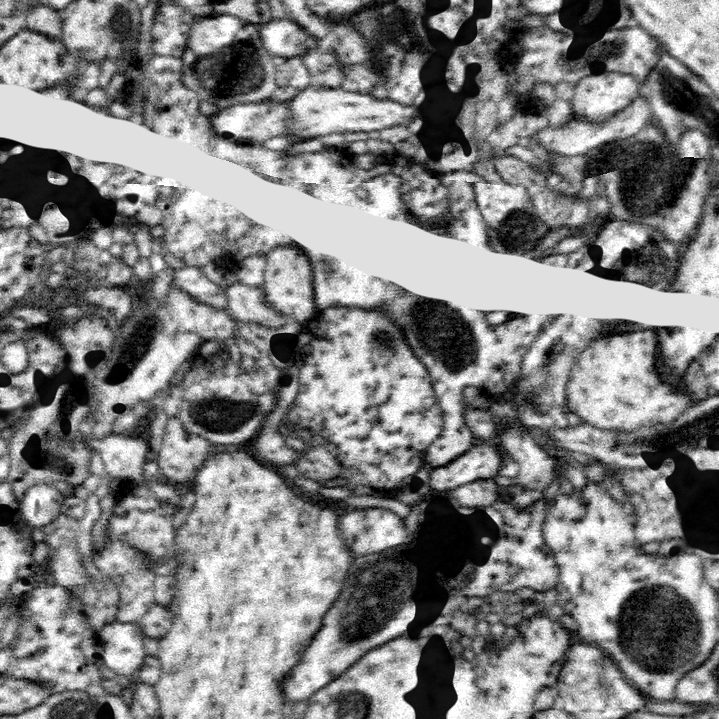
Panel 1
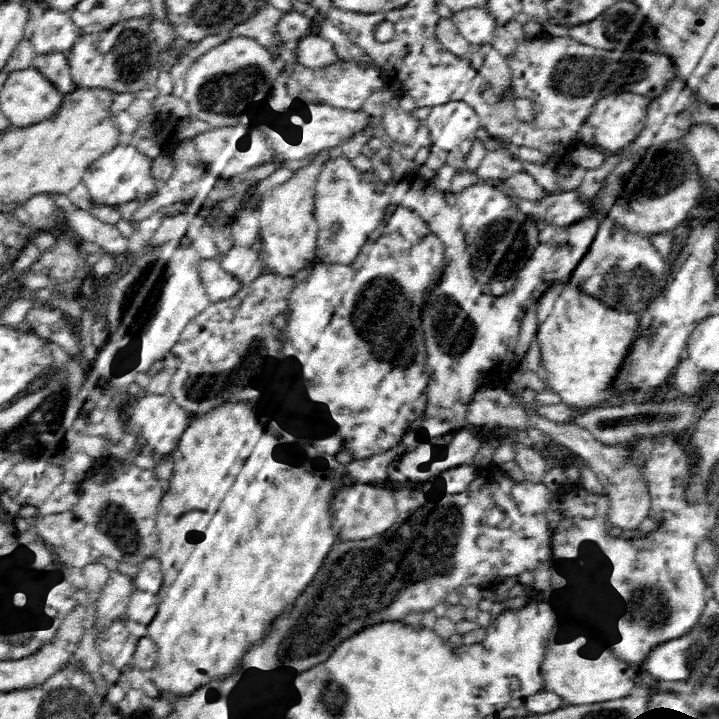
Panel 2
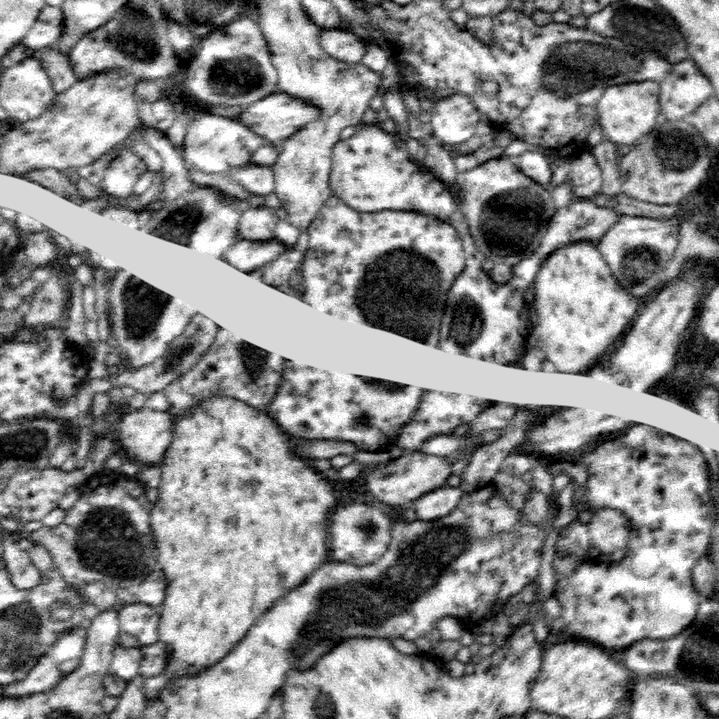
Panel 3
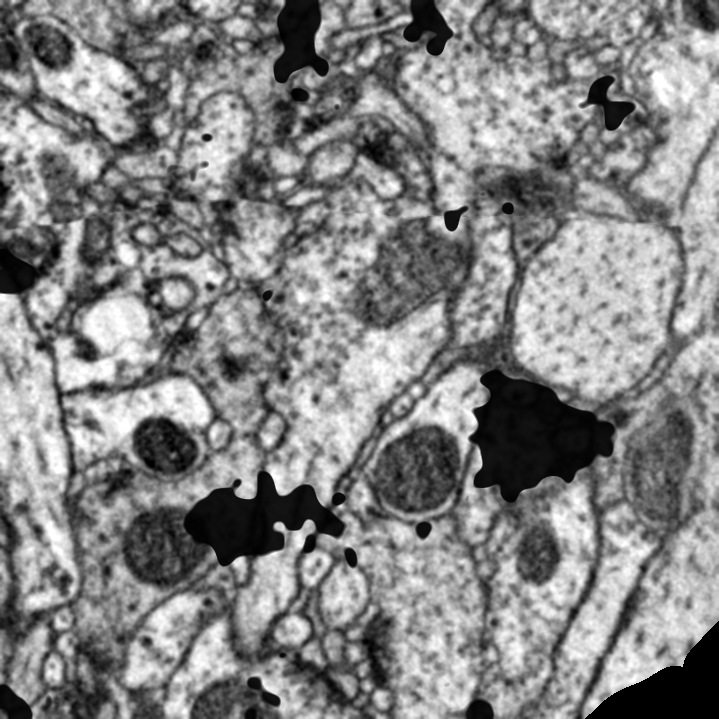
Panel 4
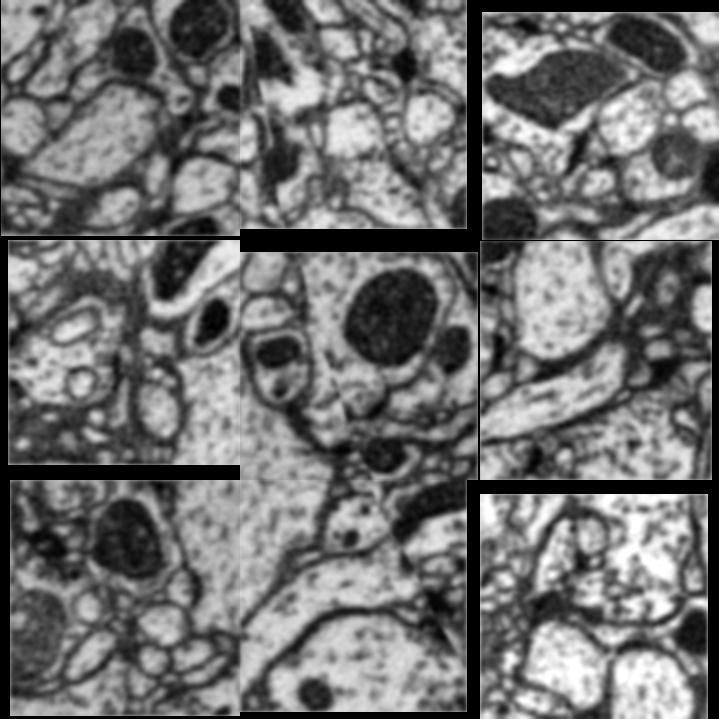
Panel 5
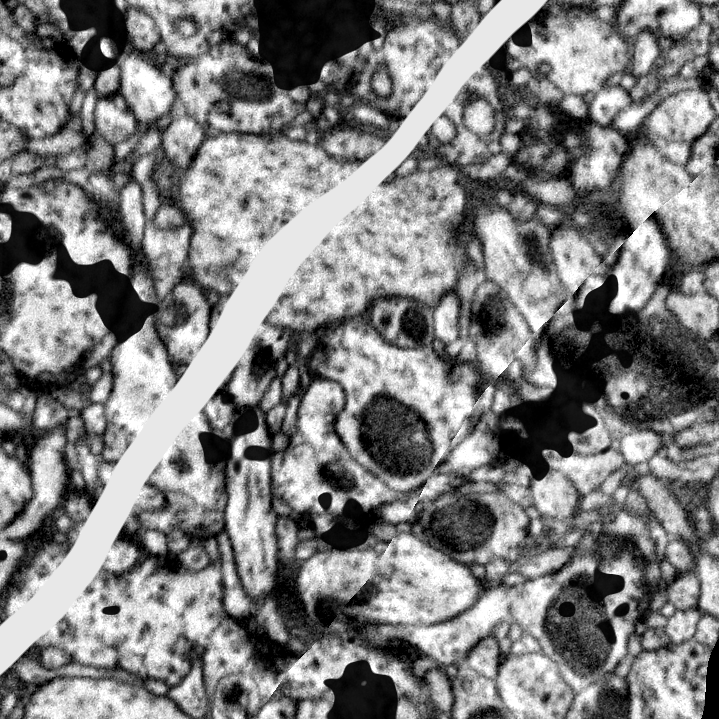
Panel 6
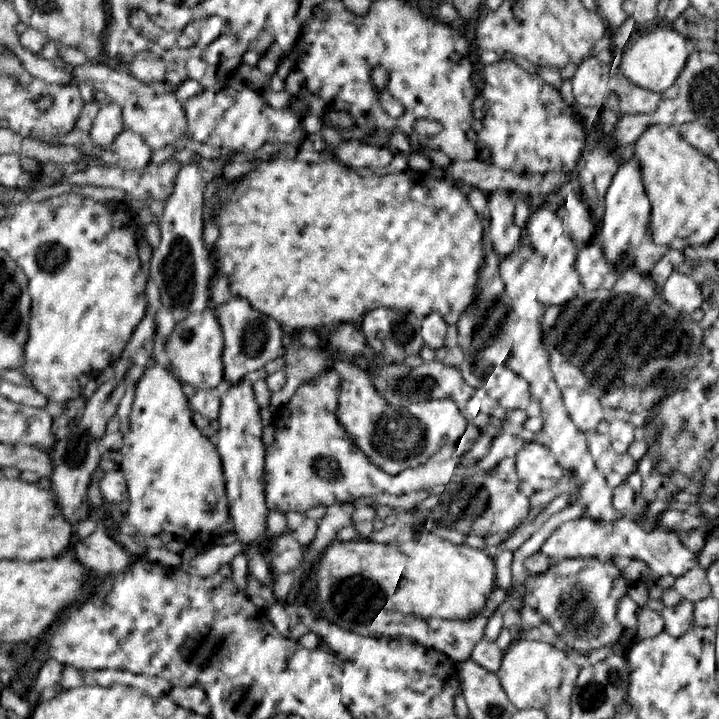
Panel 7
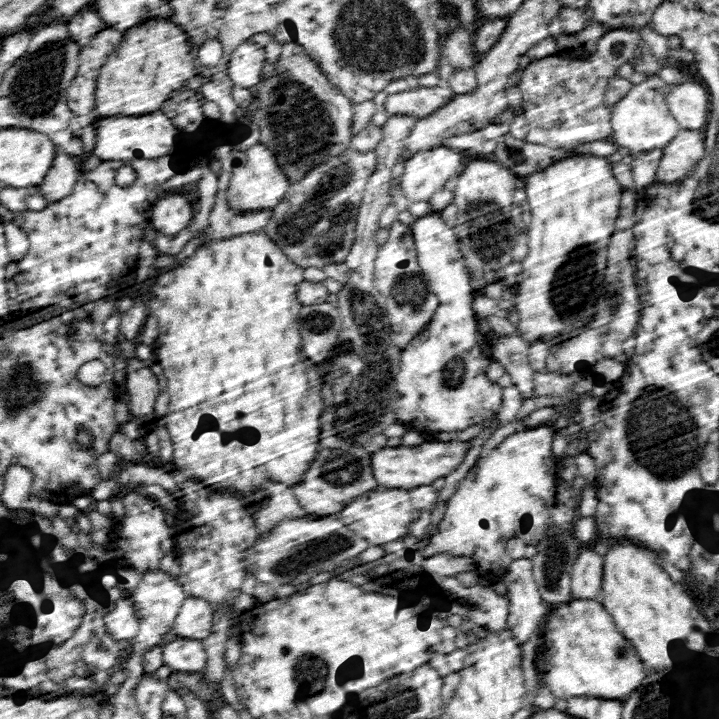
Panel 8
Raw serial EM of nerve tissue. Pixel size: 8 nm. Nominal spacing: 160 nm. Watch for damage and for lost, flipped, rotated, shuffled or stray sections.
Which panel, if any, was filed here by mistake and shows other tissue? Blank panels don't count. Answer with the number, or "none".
4

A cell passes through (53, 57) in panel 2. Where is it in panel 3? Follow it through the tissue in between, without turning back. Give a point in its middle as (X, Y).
(57, 64)

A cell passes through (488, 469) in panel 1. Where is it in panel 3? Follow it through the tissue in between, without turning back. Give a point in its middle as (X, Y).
(409, 477)

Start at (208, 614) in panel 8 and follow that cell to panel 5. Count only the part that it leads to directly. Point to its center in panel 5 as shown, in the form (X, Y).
(194, 652)

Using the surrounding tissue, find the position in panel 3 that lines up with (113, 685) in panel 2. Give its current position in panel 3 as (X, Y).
(109, 696)

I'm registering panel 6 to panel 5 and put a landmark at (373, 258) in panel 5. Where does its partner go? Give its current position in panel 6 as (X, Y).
(452, 426)

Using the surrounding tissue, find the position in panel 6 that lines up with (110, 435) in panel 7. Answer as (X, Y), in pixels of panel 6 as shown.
(94, 412)

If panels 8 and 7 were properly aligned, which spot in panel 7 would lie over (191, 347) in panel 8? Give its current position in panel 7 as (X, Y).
(405, 213)

